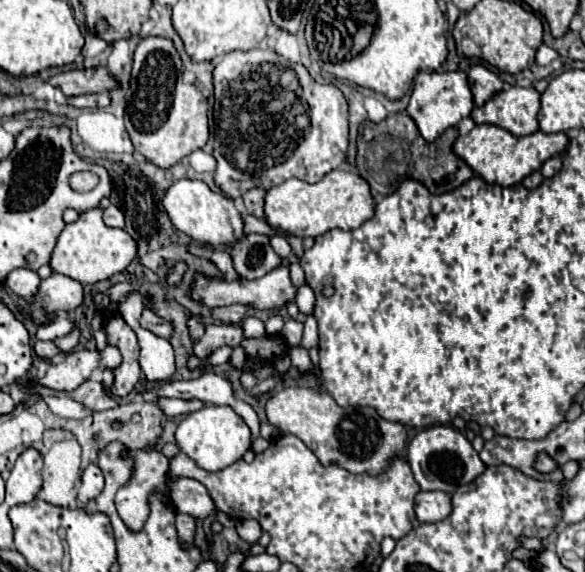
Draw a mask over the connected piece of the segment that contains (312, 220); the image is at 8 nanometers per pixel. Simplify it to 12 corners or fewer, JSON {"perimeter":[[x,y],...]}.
{"perimeter":[[336,168],[264,196],[272,228],[316,238],[374,216],[366,180]]}

